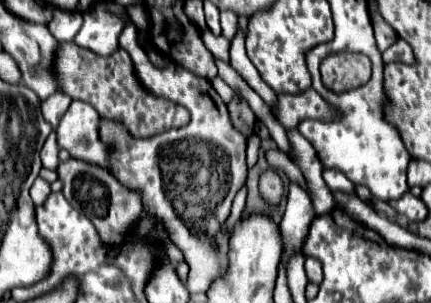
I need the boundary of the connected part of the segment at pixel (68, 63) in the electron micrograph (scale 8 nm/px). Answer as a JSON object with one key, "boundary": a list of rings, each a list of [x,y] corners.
{"boundary":[[[61,43],[53,71],[59,79],[59,87],[63,93],[73,99],[87,101],[99,111],[101,117],[125,125],[125,129],[133,137],[151,137],[173,129],[173,125],[183,127],[189,121],[187,109],[171,103],[169,99],[159,99],[157,95],[151,95],[139,83],[139,79],[135,79],[135,67],[123,49],[117,49],[113,55],[103,59],[91,51],[77,47],[75,43]]]}

